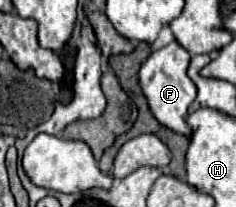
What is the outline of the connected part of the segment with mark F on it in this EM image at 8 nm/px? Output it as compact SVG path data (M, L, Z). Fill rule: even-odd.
M171 41L169 45L153 51L139 69L139 85L141 85L143 95L147 97L149 111L153 113L153 117L163 127L167 127L179 135L185 135L185 137L191 135L191 129L185 123L187 109L193 103L193 99L197 97L197 89L191 83L191 79L187 77L189 59L191 59L191 55L177 41Z

